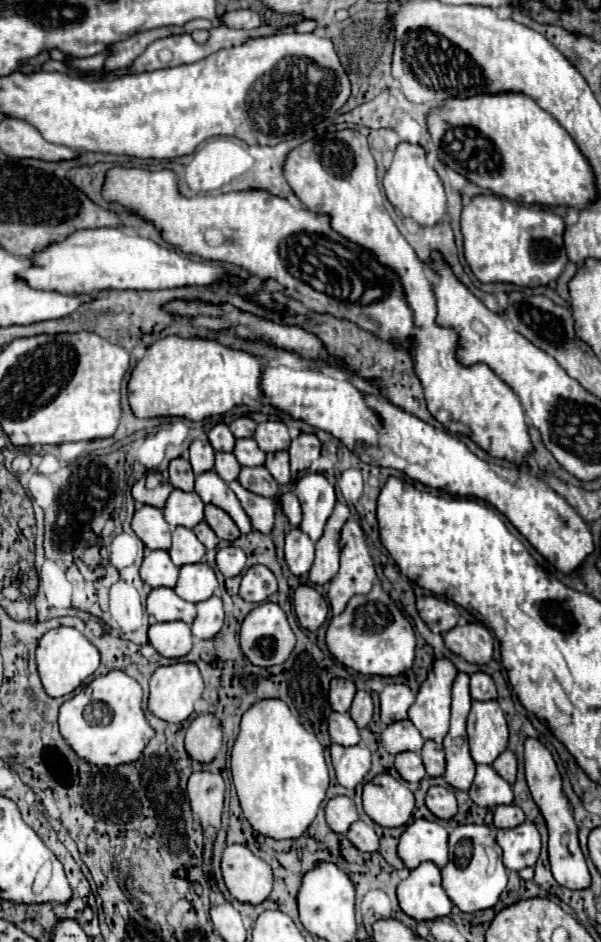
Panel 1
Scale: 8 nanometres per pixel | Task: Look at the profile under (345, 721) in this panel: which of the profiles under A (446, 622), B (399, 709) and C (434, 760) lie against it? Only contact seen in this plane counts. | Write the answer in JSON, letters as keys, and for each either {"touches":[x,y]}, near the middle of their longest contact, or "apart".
{"A":"apart","B":"apart","C":"apart"}

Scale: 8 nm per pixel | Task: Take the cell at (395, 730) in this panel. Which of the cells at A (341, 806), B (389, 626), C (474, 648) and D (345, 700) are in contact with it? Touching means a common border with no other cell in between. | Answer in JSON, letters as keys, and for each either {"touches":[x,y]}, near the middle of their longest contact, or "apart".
{"A":"apart","B":"apart","C":"apart","D":"apart"}

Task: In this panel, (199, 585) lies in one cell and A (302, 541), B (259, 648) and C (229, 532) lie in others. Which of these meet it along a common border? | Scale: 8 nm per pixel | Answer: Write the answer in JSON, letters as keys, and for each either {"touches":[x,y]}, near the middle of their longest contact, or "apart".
{"A":"apart","B":"apart","C":"apart"}

